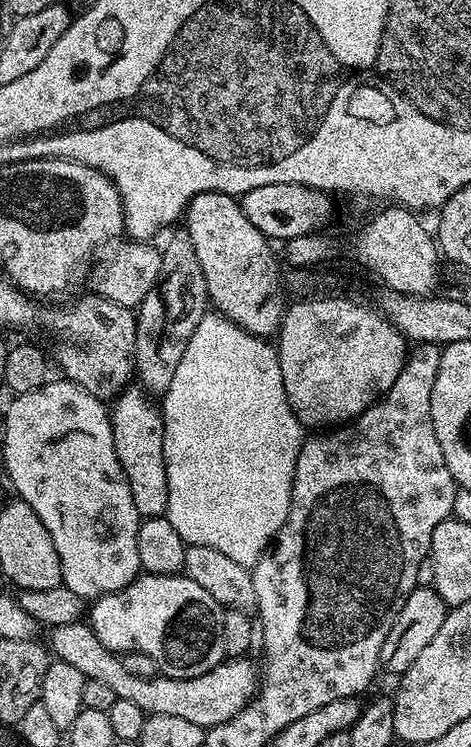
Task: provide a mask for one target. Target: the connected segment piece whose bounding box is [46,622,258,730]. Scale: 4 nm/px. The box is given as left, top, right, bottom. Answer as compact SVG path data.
M87 622L70 626L54 626L47 629L47 651L61 664L82 670L85 680L106 682L114 690L116 699L135 702L147 717L171 714L174 718L187 718L194 726L210 729L234 718L252 701L258 691L258 668L248 658L228 658L218 666L206 670L198 678L170 678L159 674L150 678L138 678L122 666L120 656L112 652L94 634Z

